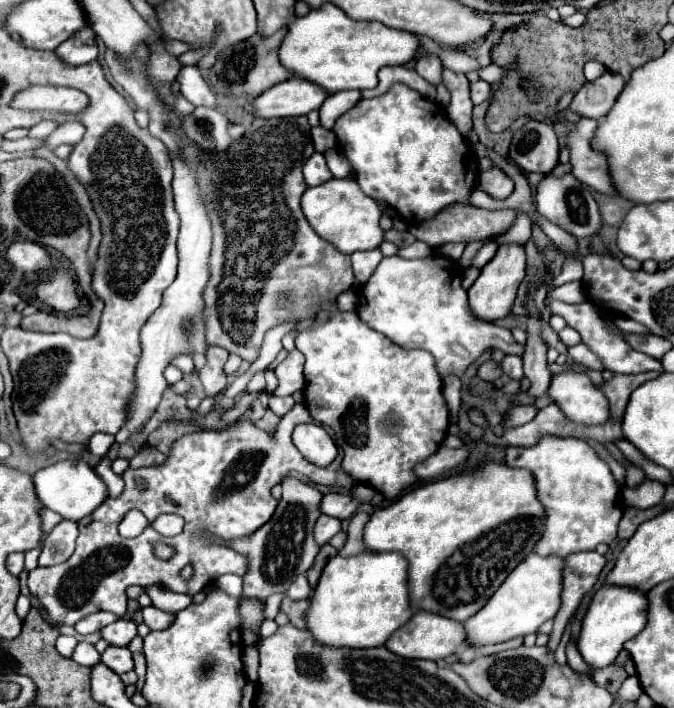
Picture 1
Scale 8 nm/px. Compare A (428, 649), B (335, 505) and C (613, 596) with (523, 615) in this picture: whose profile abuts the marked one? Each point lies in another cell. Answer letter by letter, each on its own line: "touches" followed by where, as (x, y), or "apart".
A: touches (465, 632)
B: apart
C: apart

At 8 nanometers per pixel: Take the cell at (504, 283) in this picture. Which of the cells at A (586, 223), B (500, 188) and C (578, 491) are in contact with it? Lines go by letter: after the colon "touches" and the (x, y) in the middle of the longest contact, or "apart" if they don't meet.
A: apart
B: apart
C: apart

